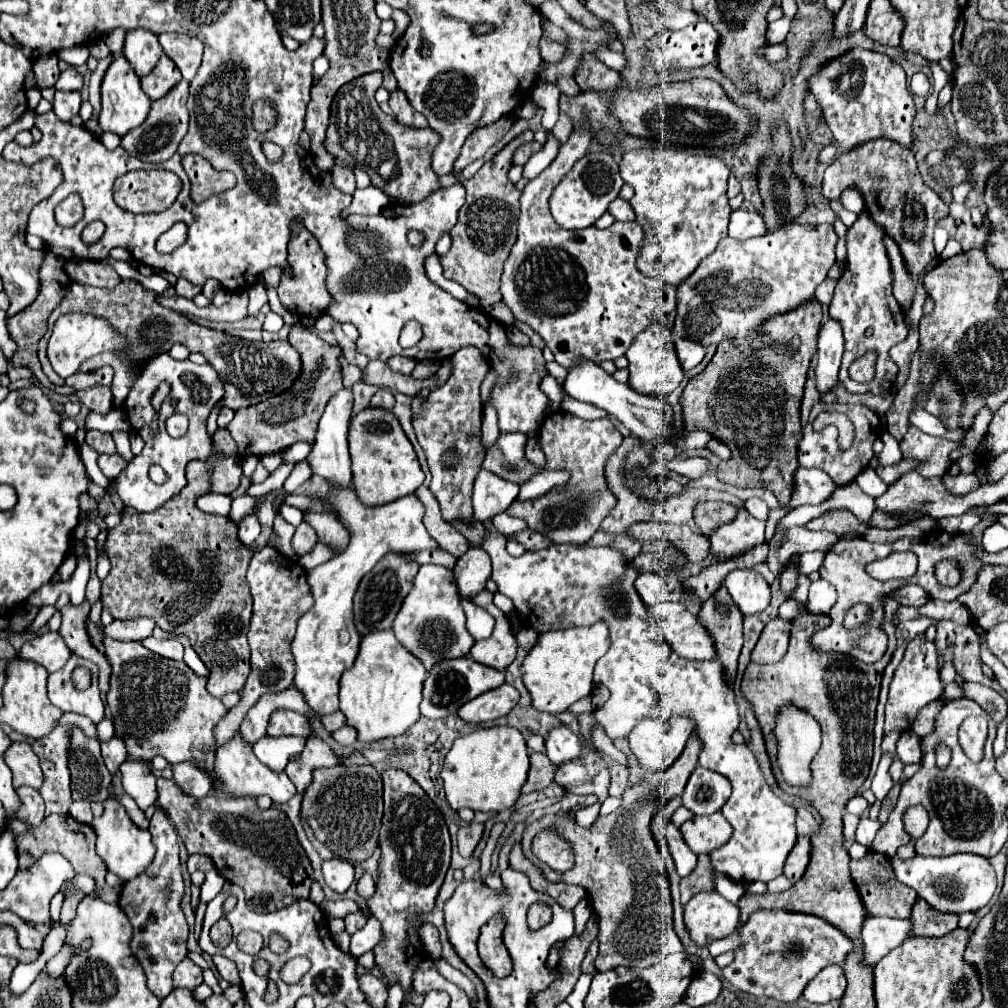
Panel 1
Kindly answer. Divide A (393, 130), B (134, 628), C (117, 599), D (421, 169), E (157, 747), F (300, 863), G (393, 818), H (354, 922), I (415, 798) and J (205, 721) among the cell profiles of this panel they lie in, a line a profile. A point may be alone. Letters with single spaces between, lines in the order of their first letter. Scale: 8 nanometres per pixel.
A D
B
C
E J
F
G I
H

